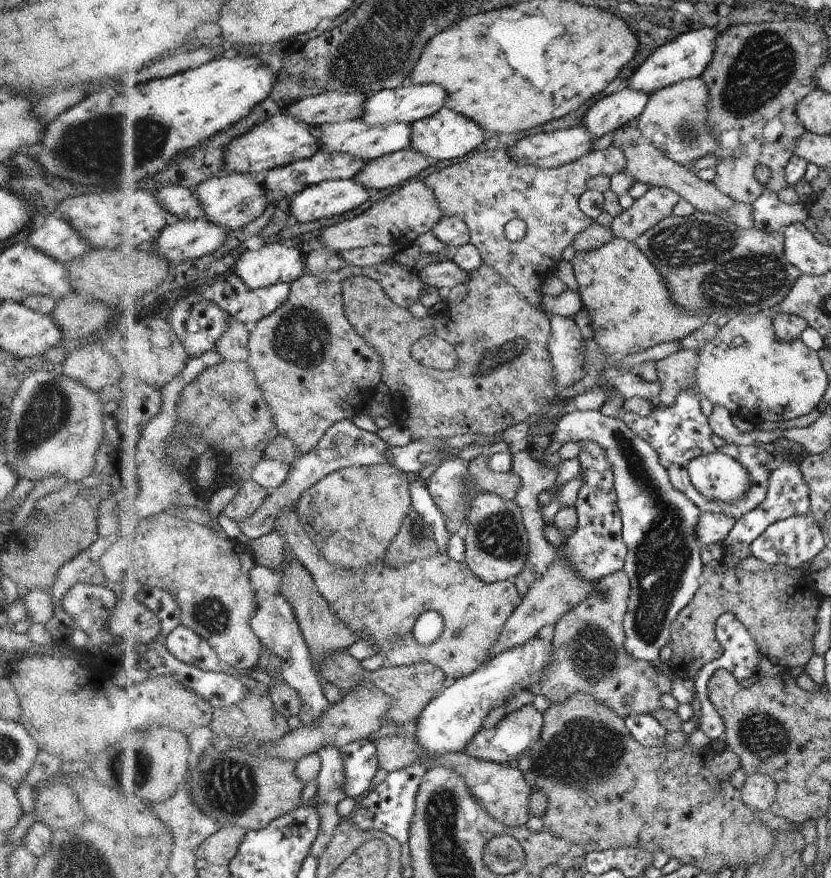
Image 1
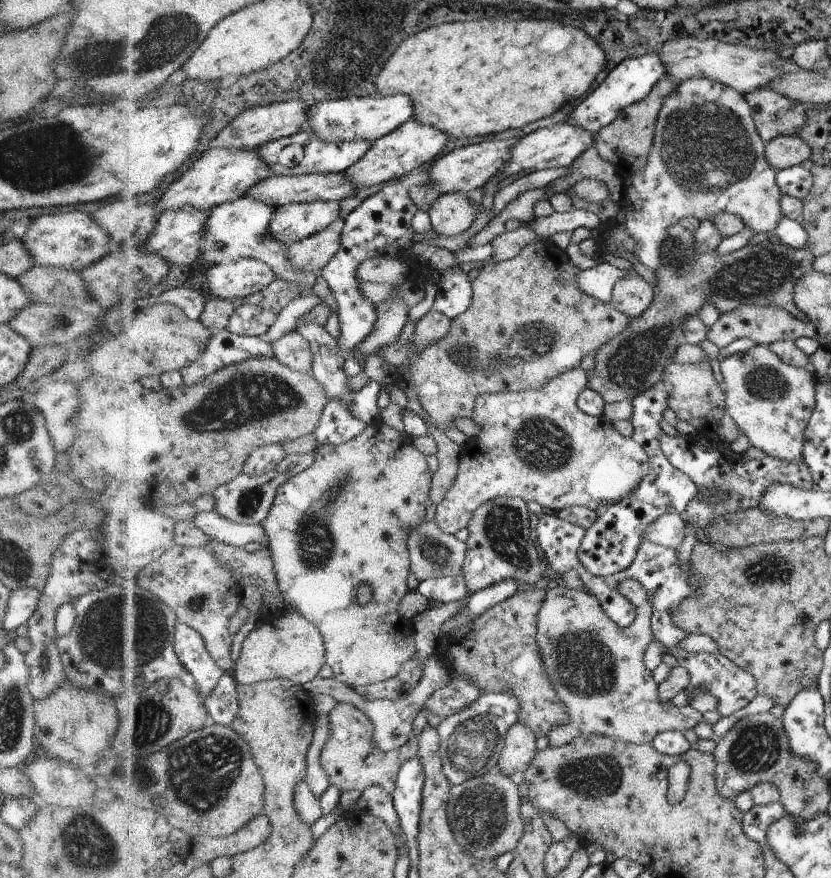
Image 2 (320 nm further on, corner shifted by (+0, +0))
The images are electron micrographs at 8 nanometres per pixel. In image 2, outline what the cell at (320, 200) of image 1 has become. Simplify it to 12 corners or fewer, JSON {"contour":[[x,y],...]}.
{"contour":[[336,201],[276,210],[272,236],[294,245],[326,230]]}

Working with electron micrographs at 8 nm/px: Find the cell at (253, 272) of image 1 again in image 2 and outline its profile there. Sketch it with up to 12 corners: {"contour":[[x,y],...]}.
{"contour":[[254,258],[214,265],[213,295],[232,300],[263,292],[278,279]]}

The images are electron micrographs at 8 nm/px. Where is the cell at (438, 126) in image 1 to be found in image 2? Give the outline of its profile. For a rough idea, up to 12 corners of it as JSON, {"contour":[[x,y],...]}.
{"contour":[[408,120],[347,171],[360,189],[436,158],[443,129]]}

